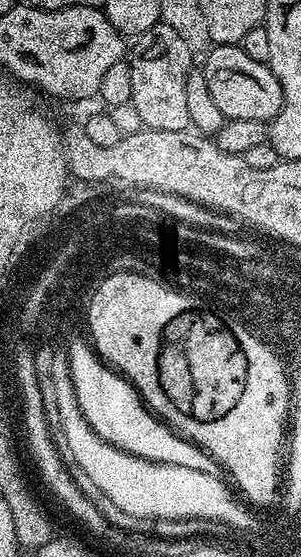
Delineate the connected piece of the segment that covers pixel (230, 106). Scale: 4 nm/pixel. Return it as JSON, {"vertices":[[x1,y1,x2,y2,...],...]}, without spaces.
{"vertices":[[241,49,235,51,235,55,226,55,223,59,214,55,207,61,206,67,204,66,208,93,212,93,212,101,216,101,220,113,226,119,273,119,282,108,282,91,278,79,267,64,247,59,246,52]]}

